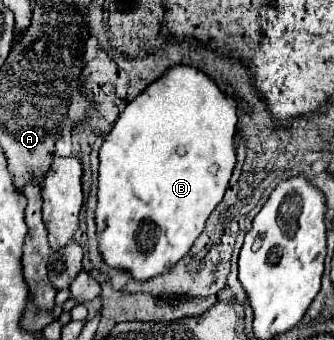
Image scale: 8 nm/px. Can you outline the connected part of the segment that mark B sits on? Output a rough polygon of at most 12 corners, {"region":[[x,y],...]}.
{"region":[[174,66],[100,148],[108,266],[192,248],[236,166],[236,102]]}

